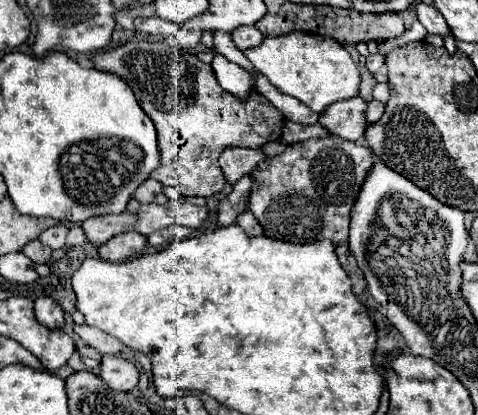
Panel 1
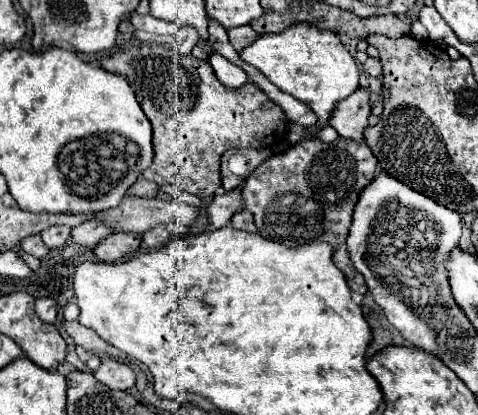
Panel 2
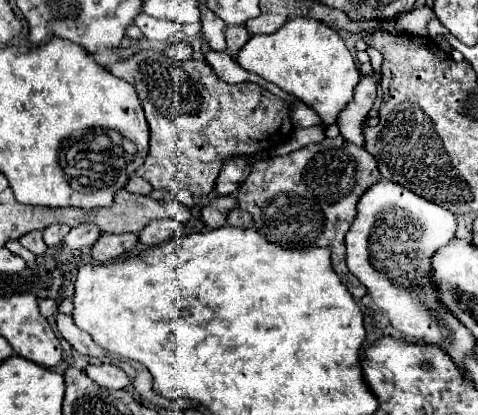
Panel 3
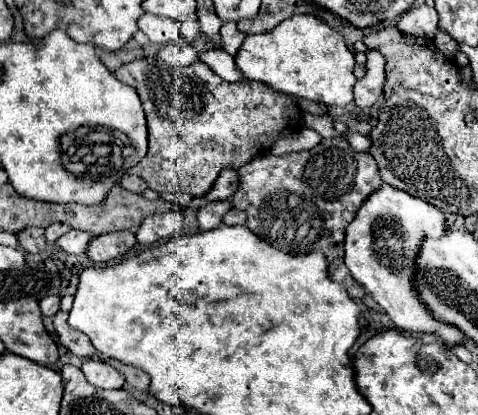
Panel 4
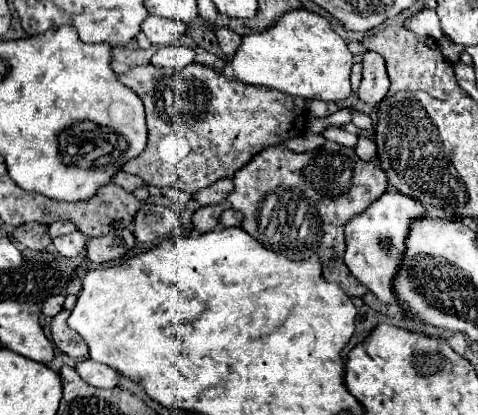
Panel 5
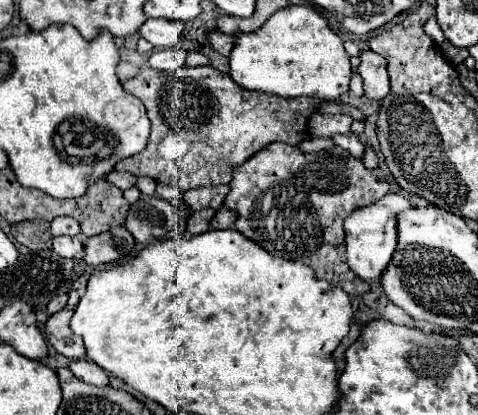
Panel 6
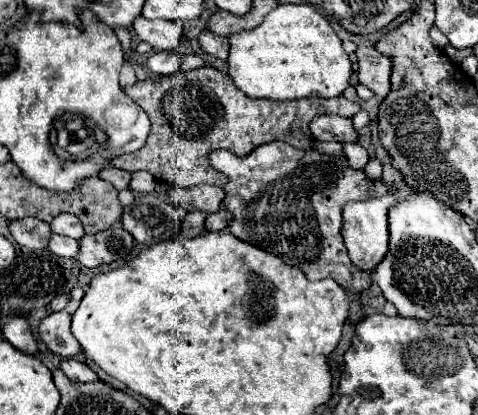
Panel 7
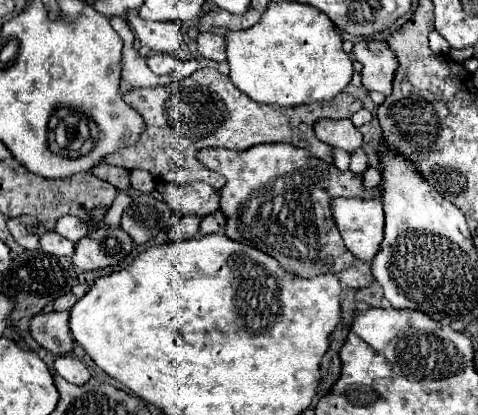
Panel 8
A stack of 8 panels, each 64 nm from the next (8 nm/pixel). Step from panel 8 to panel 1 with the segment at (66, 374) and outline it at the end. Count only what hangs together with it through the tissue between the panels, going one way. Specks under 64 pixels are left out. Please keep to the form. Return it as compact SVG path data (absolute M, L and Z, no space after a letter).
M104 356L102 358L100 378L108 384L108 388L124 390L124 392L130 392L138 384L136 366L128 360L116 358L116 356Z

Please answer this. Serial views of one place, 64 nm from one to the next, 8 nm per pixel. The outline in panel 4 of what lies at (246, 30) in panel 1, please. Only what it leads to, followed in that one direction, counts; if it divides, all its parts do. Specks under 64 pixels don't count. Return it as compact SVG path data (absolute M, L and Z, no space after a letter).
M226 22L222 28L220 28L220 36L222 36L222 50L226 50L228 54L236 54L244 42L244 34L236 28L236 24L232 22Z

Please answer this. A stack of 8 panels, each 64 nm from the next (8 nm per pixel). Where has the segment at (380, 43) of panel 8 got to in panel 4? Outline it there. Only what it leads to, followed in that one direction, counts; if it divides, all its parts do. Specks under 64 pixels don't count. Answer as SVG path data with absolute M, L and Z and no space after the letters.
M376 50L366 52L366 76L356 82L356 106L370 108L384 92L384 56Z

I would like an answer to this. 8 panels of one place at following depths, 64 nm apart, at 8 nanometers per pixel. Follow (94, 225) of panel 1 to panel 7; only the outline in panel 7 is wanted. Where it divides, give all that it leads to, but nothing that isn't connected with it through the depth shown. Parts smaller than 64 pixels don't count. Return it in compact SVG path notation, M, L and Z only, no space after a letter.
M52 234L50 242L48 242L48 250L56 256L64 256L64 258L76 258L78 254L78 242L60 234Z

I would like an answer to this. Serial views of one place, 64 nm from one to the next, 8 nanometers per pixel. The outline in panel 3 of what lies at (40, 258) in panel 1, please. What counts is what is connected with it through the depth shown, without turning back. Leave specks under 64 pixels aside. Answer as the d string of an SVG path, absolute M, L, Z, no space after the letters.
M32 230L32 232L28 232L28 234L24 234L20 240L18 240L24 248L28 248L30 252L34 252L34 254L44 254L46 252L46 244L44 244L44 240L42 240L42 232L40 230Z

